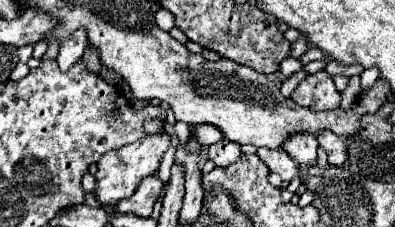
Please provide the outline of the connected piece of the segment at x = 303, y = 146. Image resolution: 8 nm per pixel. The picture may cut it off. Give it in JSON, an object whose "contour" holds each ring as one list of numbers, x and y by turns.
{"contour":[[293,133,291,137,285,139,283,143,285,151,299,161,301,167,313,165,317,161,317,139,311,133]]}

